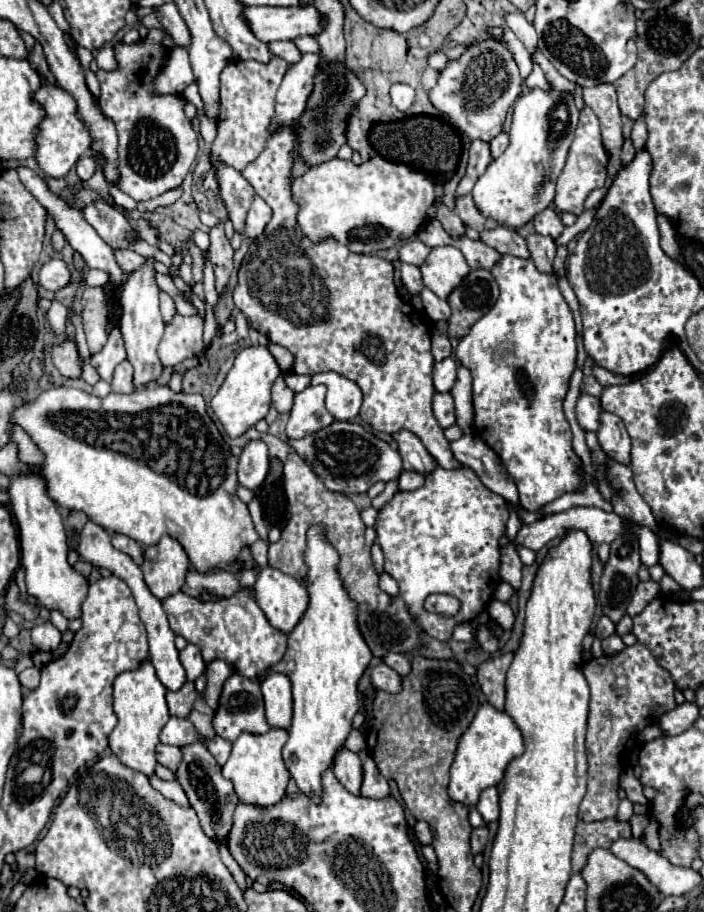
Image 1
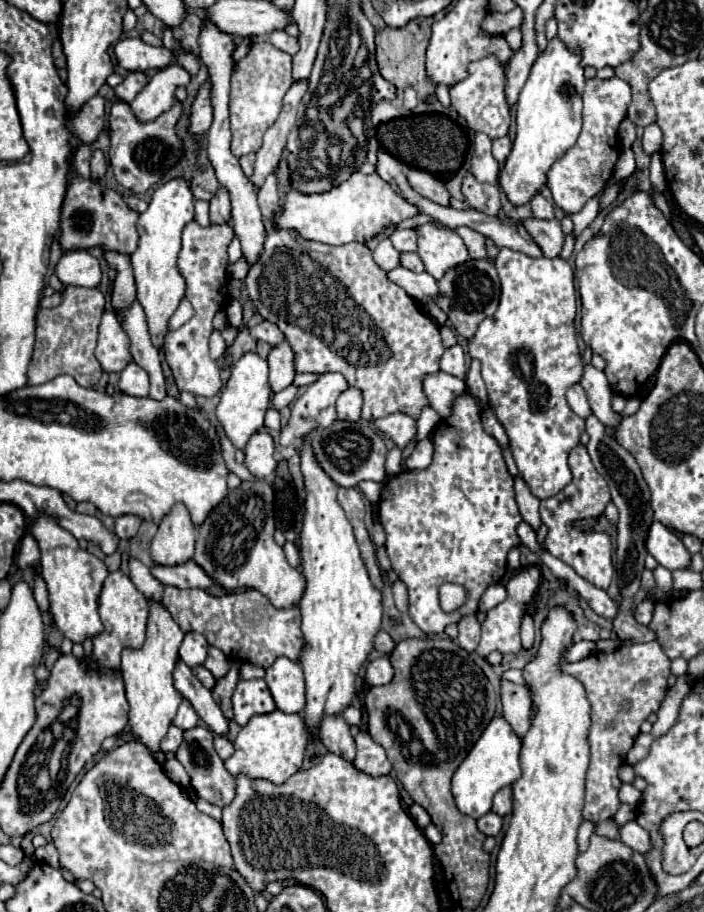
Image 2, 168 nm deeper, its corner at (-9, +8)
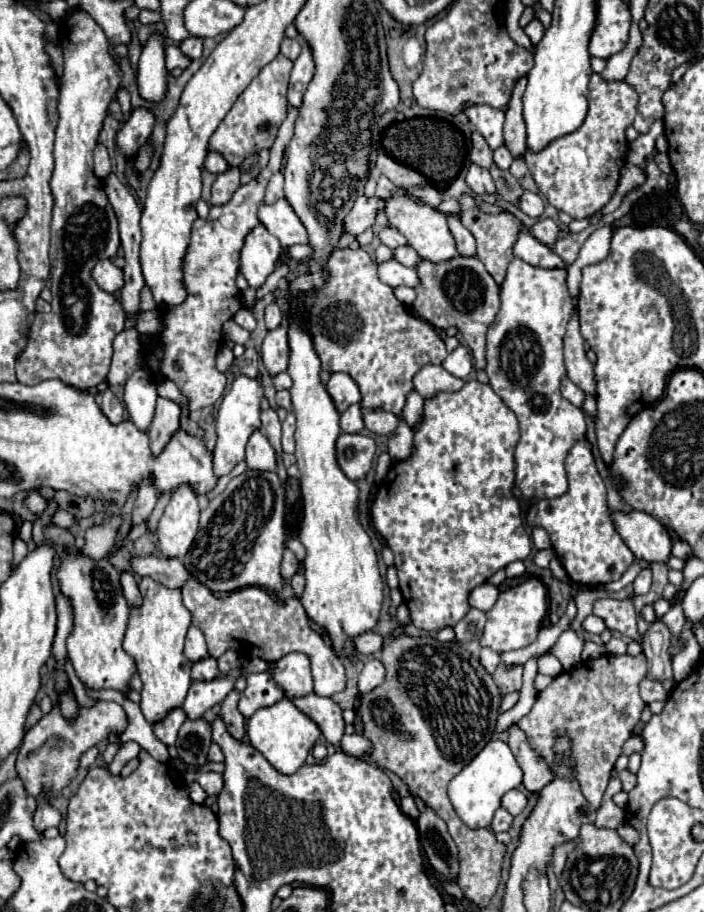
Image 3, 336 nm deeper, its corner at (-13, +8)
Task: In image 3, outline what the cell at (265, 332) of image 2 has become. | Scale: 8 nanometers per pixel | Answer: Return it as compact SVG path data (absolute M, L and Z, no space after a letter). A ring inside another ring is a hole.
M277 302L269 304L267 310L265 310L265 324L267 324L267 328L269 328L269 330L271 330L271 328L277 328L277 326L281 324L281 320L283 320L283 316L281 316L279 304L277 304Z

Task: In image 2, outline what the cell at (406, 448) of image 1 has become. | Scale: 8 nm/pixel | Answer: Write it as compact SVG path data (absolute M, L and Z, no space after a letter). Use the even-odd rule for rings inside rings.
M391 414L373 422L377 430L383 432L385 438L393 440L395 446L405 448L415 438L415 418L407 414Z

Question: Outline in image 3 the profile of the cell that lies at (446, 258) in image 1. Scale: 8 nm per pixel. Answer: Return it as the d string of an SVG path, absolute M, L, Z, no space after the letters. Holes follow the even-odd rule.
M393 196L387 202L385 214L389 218L389 226L397 228L407 238L409 246L413 246L423 260L429 260L429 262L437 264L437 262L447 262L447 260L451 260L459 254L455 238L451 236L451 230L447 228L447 216L443 216L435 208L419 206L405 196Z

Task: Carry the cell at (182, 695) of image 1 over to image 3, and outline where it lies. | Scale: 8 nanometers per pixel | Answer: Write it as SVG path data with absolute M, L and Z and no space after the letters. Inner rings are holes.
M209 656L209 658L203 658L193 664L193 670L191 670L193 680L215 680L215 676L219 676L219 668L217 668L215 658Z

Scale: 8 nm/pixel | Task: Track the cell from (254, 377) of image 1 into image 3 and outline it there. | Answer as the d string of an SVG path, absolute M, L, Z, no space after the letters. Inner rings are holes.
M245 374L237 376L231 384L229 394L225 394L219 416L217 416L217 444L213 448L213 470L217 478L231 472L231 468L245 458L245 444L249 436L261 428L261 400L263 400L263 384L261 378L249 378Z

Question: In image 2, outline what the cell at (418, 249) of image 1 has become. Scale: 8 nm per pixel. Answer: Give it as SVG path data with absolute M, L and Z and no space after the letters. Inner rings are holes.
M395 230L391 242L399 252L415 252L415 232L413 230Z

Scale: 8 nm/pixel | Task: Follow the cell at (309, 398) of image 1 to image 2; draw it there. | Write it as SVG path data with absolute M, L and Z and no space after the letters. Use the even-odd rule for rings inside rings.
M337 372L321 374L317 382L307 386L305 394L293 402L287 426L281 428L281 446L295 444L315 428L331 426L337 420L335 402L347 388L345 376Z

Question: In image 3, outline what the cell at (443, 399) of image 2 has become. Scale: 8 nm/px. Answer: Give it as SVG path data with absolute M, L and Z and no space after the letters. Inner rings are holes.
M429 364L415 374L413 384L415 384L415 392L419 392L423 398L431 398L437 396L439 392L457 392L463 388L465 382L461 378L455 378L441 366Z

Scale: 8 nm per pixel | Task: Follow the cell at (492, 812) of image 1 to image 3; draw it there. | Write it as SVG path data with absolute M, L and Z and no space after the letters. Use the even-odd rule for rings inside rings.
M515 788L515 790L509 790L509 792L501 798L501 806L503 806L509 814L517 816L517 814L521 814L523 808L527 806L527 798L525 798L525 794L523 794L519 788Z

